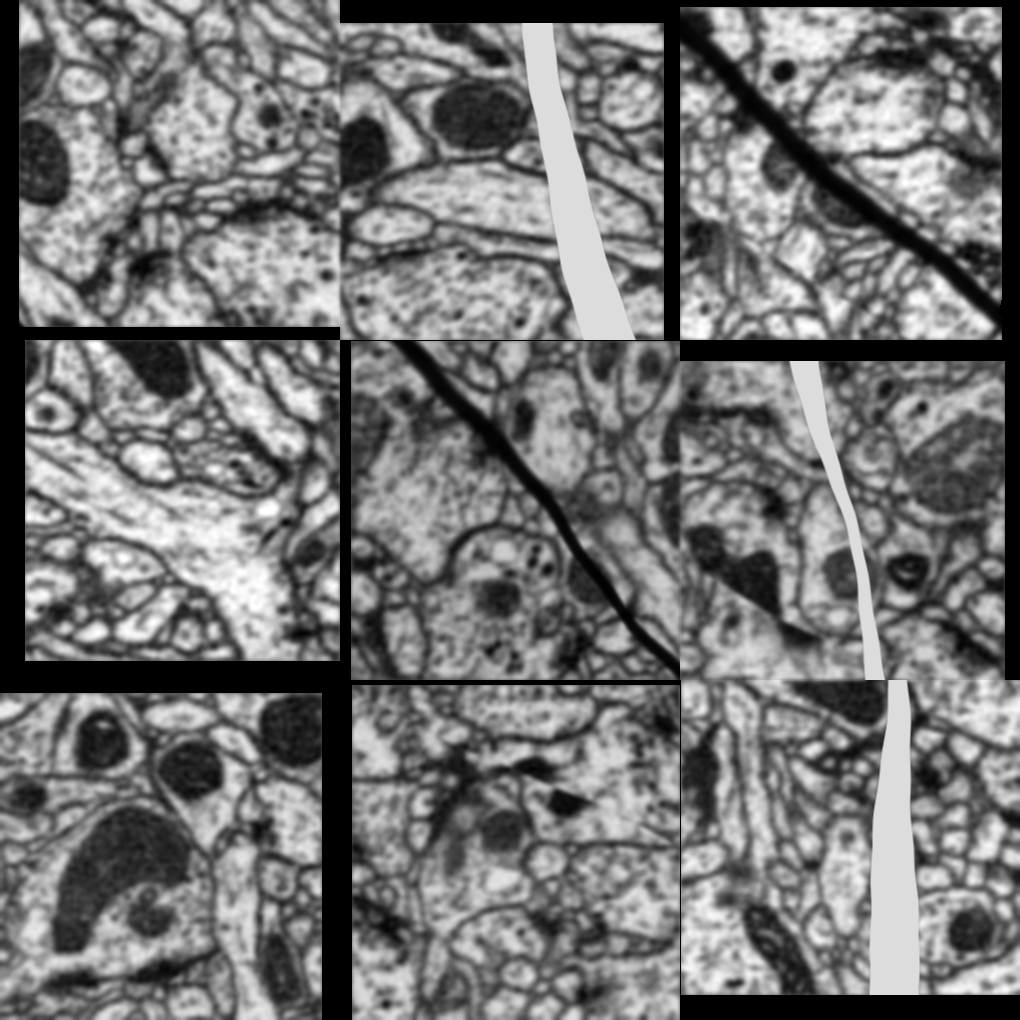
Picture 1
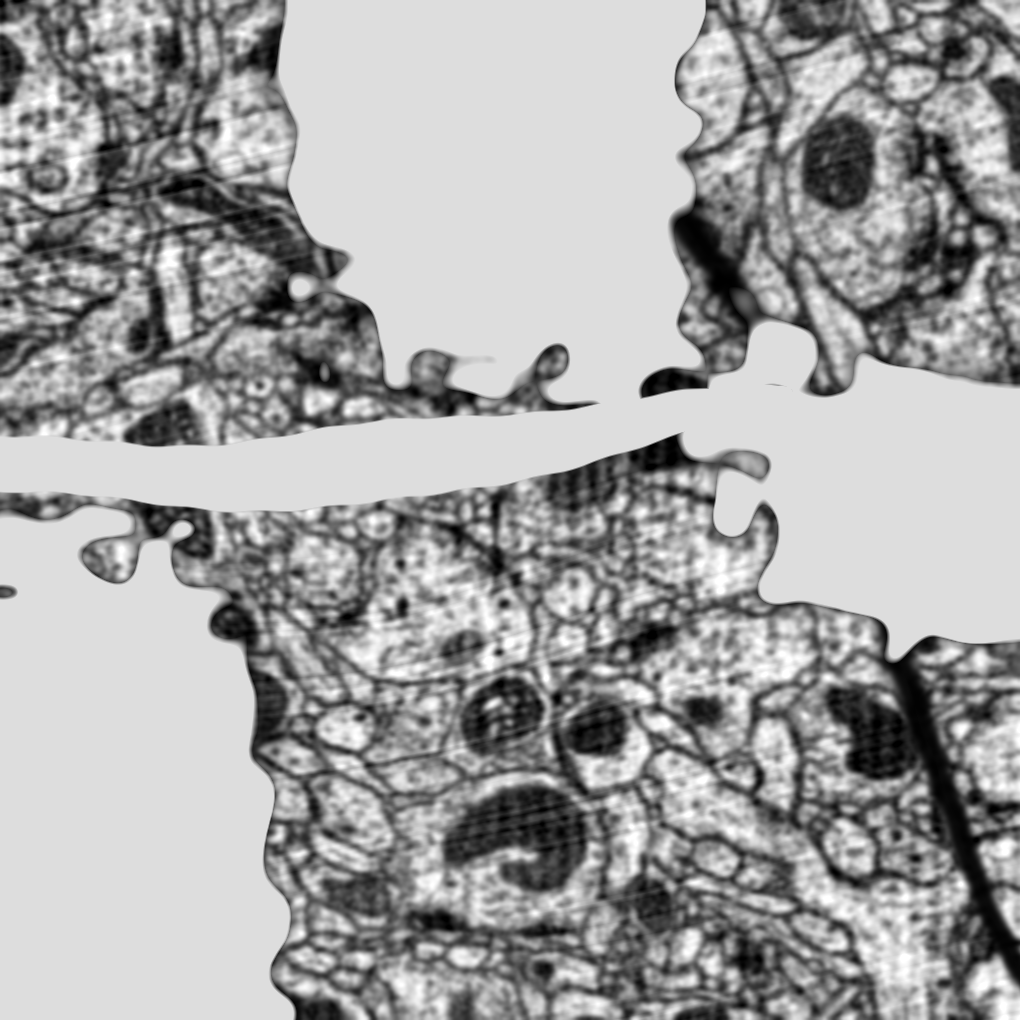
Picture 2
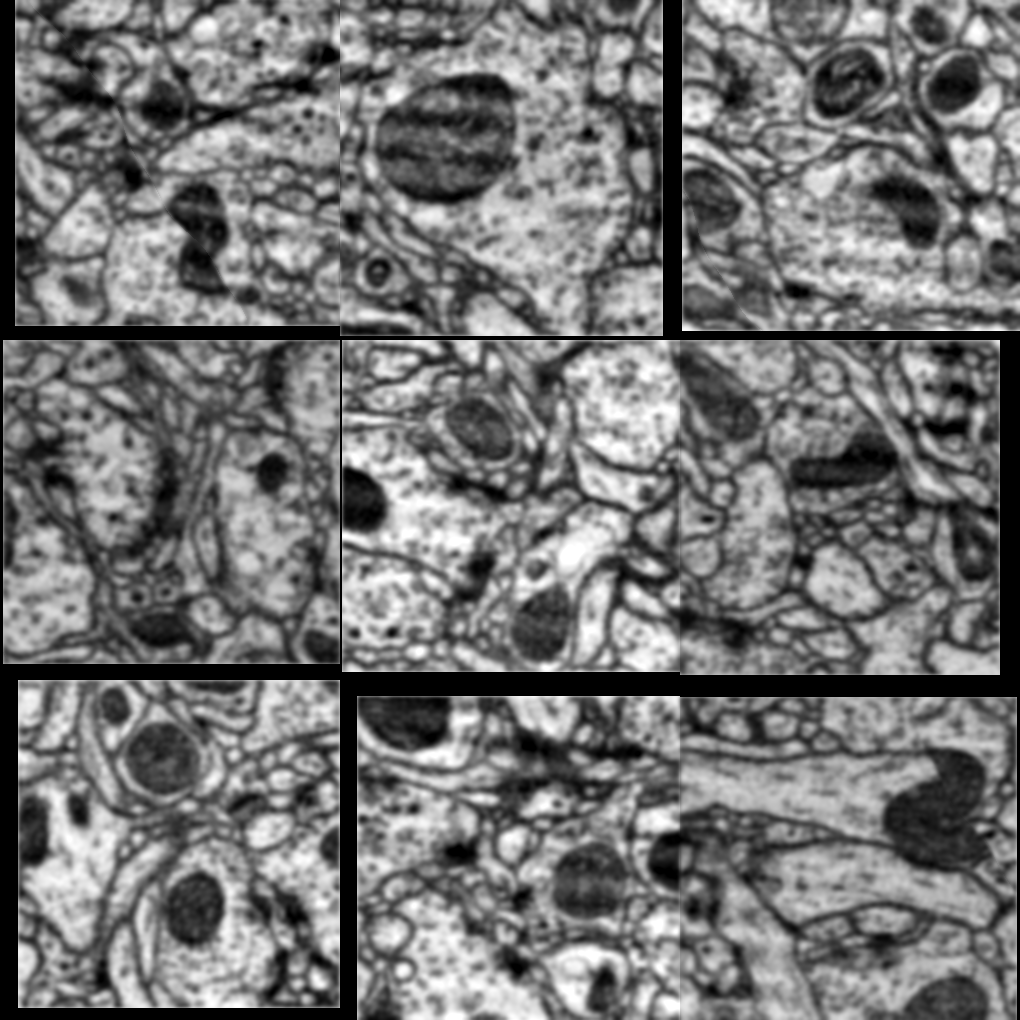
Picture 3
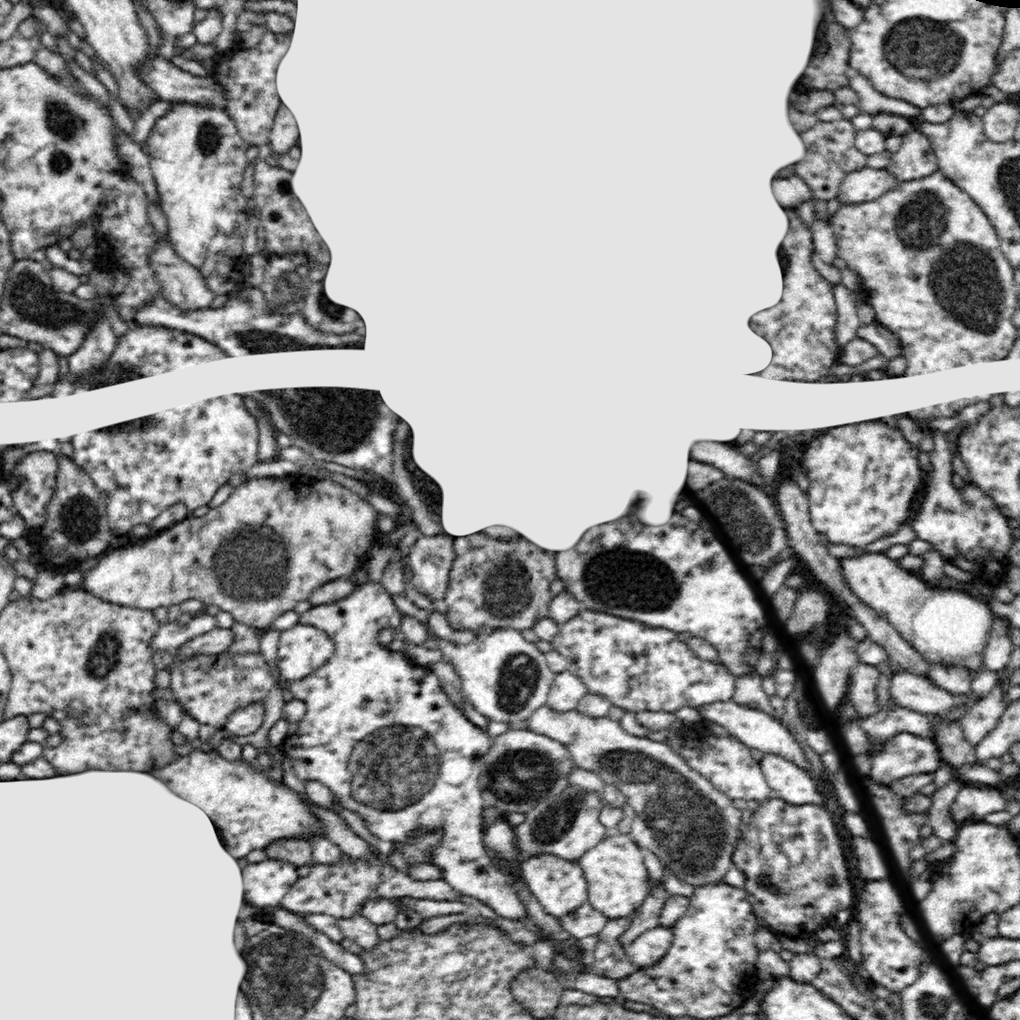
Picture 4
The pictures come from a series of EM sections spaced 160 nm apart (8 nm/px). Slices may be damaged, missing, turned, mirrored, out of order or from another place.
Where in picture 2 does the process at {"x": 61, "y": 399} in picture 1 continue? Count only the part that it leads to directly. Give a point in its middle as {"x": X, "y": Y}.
{"x": 738, "y": 771}

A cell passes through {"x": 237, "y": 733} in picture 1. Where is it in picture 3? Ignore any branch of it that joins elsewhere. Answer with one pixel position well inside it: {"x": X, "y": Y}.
{"x": 701, "y": 481}

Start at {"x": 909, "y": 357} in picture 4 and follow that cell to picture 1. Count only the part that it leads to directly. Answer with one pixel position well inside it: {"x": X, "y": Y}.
{"x": 191, "y": 131}

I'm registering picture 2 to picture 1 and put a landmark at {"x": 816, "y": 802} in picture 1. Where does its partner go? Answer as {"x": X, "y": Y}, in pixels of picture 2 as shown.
{"x": 252, "y": 357}

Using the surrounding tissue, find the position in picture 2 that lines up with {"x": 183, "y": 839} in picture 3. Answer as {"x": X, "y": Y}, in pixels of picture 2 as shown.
{"x": 827, "y": 80}

